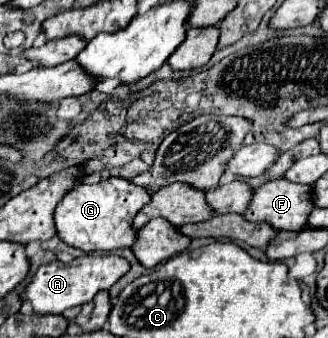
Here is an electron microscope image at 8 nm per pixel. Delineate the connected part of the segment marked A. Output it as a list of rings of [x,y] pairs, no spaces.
[[[85,254],[71,262],[55,260],[35,272],[31,284],[23,292],[23,298],[33,304],[35,314],[61,314],[67,308],[93,300],[99,290],[109,290],[121,276],[129,272],[129,268],[129,262],[115,254]]]

